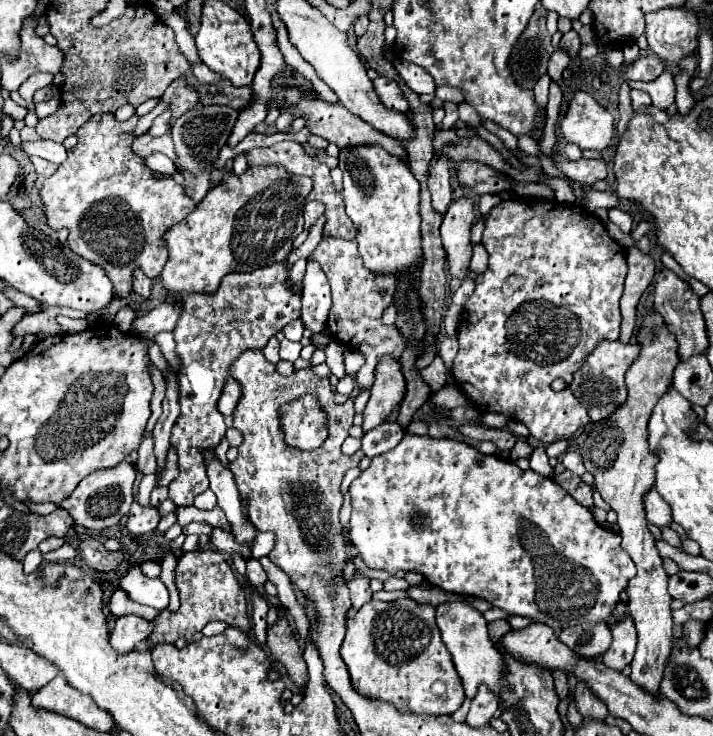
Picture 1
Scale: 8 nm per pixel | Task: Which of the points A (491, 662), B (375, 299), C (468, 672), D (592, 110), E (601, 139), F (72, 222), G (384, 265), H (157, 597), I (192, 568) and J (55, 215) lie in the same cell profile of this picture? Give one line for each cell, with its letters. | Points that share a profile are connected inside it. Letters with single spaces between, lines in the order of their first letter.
A C
B
D E
F J
G
H
I

